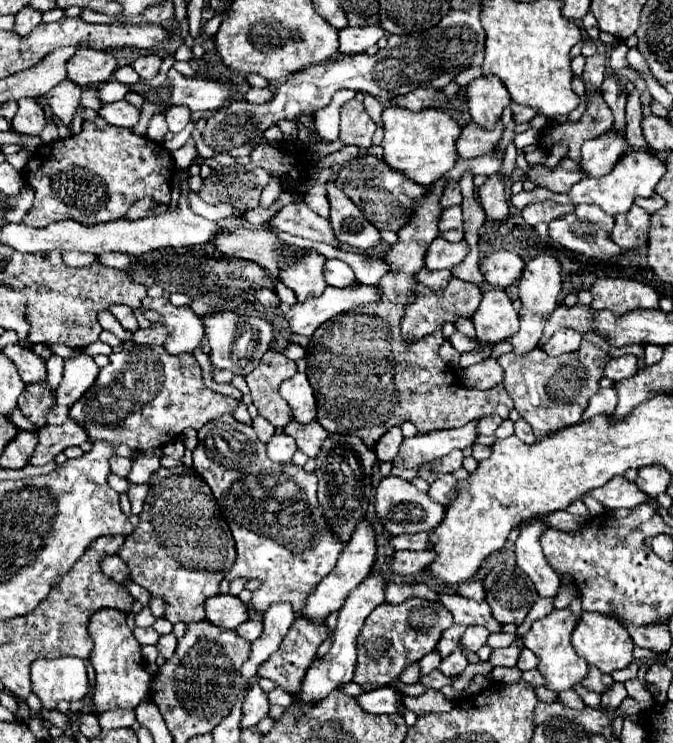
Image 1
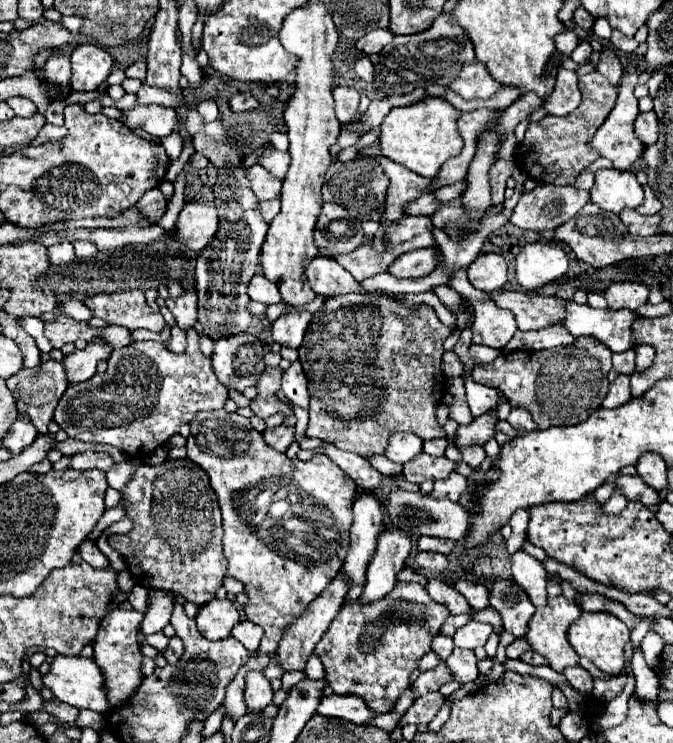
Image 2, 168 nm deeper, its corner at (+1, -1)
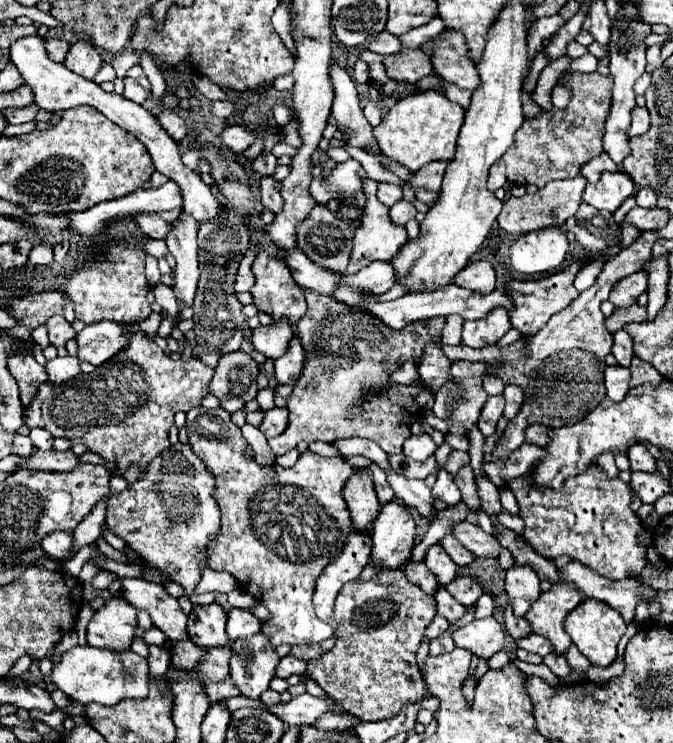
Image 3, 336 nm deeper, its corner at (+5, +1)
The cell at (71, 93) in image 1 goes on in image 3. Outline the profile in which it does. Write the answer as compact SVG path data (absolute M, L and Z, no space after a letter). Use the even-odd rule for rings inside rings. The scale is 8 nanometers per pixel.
M46 39L48 57L50 57L52 61L56 61L56 63L64 63L68 49L70 49L70 45L68 45L68 41L64 41L64 39Z

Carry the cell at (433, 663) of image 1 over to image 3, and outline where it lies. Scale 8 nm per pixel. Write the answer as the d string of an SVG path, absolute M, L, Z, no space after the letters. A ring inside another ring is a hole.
M436 615L434 617L434 621L428 625L428 629L426 629L426 637L428 639L436 639L436 637L440 637L444 631L448 631L448 621L444 621L444 617L440 617L440 615Z

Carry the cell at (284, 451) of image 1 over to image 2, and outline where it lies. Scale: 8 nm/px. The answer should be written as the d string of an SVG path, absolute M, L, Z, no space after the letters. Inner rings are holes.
M278 425L274 429L266 429L264 433L264 439L270 447L278 449L278 451L286 451L290 447L290 443L294 441L294 427L288 427L288 425Z

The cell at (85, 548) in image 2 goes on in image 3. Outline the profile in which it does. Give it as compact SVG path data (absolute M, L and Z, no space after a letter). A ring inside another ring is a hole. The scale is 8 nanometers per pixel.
M64 531L52 533L48 535L48 539L44 539L44 551L60 561L68 559L68 555L72 553L72 547L74 547L74 539L70 533L64 533Z

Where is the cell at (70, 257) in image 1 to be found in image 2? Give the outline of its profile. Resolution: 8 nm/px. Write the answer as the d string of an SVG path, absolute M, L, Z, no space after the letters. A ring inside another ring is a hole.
M60 243L60 245L52 245L48 249L48 259L54 265L70 265L72 261L76 261L76 253L72 243Z

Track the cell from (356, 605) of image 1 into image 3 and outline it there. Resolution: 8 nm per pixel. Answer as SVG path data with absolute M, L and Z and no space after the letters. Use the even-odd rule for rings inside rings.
M392 499L390 503L386 503L382 507L380 515L372 523L372 555L370 555L370 561L374 565L378 565L380 571L402 569L402 565L406 565L410 559L410 553L414 547L414 537L416 537L416 529L414 529L412 515L402 507L400 499Z

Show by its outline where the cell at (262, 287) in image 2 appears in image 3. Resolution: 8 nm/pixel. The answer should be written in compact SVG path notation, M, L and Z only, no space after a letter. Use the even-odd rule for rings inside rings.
M250 249L244 257L242 257L242 261L240 261L240 269L238 269L238 275L236 275L236 293L242 293L242 291L250 291L252 287L254 287L254 283L256 283L256 277L254 277L254 273L252 273L252 261L254 261L254 257L256 257L256 249Z

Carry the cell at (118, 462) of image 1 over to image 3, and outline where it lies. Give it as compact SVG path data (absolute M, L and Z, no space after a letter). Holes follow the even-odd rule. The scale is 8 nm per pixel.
M68 449L68 451L36 451L30 455L30 461L24 465L26 469L42 469L42 471L72 471L80 463L80 457Z

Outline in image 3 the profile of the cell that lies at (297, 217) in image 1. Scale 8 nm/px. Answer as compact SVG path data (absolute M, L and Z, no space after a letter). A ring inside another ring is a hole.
M366 179L364 181L364 193L366 193L368 201L366 201L366 207L364 207L362 225L356 229L356 235L354 235L354 247L352 247L352 255L350 255L350 275L354 275L360 269L368 267L376 259L390 261L408 243L408 233L406 233L404 225L392 223L390 221L390 215L388 215L390 209L384 203L378 201L378 197L376 197L376 181Z

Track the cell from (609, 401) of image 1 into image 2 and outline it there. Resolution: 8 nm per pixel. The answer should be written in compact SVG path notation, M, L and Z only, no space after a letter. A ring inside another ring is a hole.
M618 375L612 383L610 383L610 389L602 401L602 407L606 409L616 409L624 403L628 403L632 399L630 395L630 377L628 375Z

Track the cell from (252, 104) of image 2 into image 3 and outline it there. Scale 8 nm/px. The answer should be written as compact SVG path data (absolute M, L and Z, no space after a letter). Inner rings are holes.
M214 101L212 105L212 113L216 117L222 117L222 119L228 119L232 113L234 113L234 103L232 101Z

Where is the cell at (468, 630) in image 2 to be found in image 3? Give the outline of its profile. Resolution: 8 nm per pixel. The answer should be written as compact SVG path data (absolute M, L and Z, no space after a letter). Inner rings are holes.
M486 617L486 619L474 619L468 625L460 627L458 631L452 633L452 639L456 647L464 647L474 655L488 659L504 649L506 635L502 625L494 617Z

